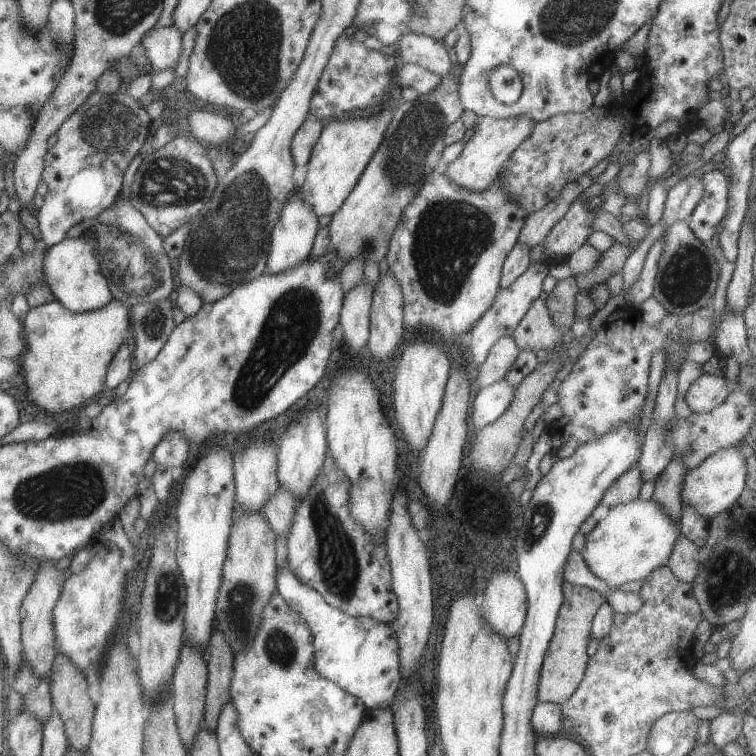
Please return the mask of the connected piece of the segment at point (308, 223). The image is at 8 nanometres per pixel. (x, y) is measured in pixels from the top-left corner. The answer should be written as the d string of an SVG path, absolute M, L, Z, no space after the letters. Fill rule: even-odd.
M296 189L285 202L277 223L273 226L269 238L269 251L266 259L266 272L280 274L291 268L297 267L309 258L309 254L317 235L318 218L302 202L298 189Z

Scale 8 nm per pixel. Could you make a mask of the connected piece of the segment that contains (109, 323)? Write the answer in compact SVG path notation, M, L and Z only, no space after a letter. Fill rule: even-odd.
M55 298L50 302L38 305L37 307L31 307L26 313L25 318L21 320L24 329L26 350L25 353L19 359L19 366L21 368L21 375L23 384L27 387L26 397L31 403L31 406L35 406L40 414L48 414L53 416L55 413L61 413L63 411L73 411L74 406L83 406L85 400L95 396L99 391L104 390L104 381L106 378L106 369L109 362L113 359L113 356L118 352L118 349L122 346L122 343L128 339L130 326L130 308L127 304L112 299L105 304L102 308L97 308L91 311L84 311L81 313L71 313L65 306L62 306Z

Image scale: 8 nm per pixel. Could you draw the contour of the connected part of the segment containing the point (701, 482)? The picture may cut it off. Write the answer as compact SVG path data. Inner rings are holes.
M735 445L717 450L701 465L685 474L682 481L680 500L702 516L713 518L720 512L727 511L743 493L746 484L746 463Z

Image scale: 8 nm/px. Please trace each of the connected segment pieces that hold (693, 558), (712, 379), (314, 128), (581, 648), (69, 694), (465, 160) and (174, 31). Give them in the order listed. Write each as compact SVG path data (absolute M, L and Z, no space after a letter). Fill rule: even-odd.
M680 536L674 545L666 566L675 578L685 583L692 583L699 568L699 551L693 542Z
M702 373L690 384L684 402L691 413L707 413L720 406L730 392L723 377Z
M310 115L299 126L290 145L290 154L294 167L302 167L308 164L311 150L323 128L322 122Z
M567 582L562 585L563 601L558 611L554 632L546 649L545 657L540 669L539 685L537 692L538 703L550 703L561 705L575 692L584 676L588 655L587 646L591 640L590 627L593 616L600 605L606 602L606 598L599 592L589 588L577 587Z
M56 654L50 672L49 682L52 710L59 716L64 727L68 748L82 752L87 749L91 734L94 704L87 695L85 676L61 654Z
M477 117L473 125L473 136L463 146L463 150L453 162L441 167L444 176L458 188L470 192L486 190L500 174L513 150L531 133L534 124L528 117L507 119Z
M174 25L155 27L139 42L154 71L175 69L181 55L181 30Z

